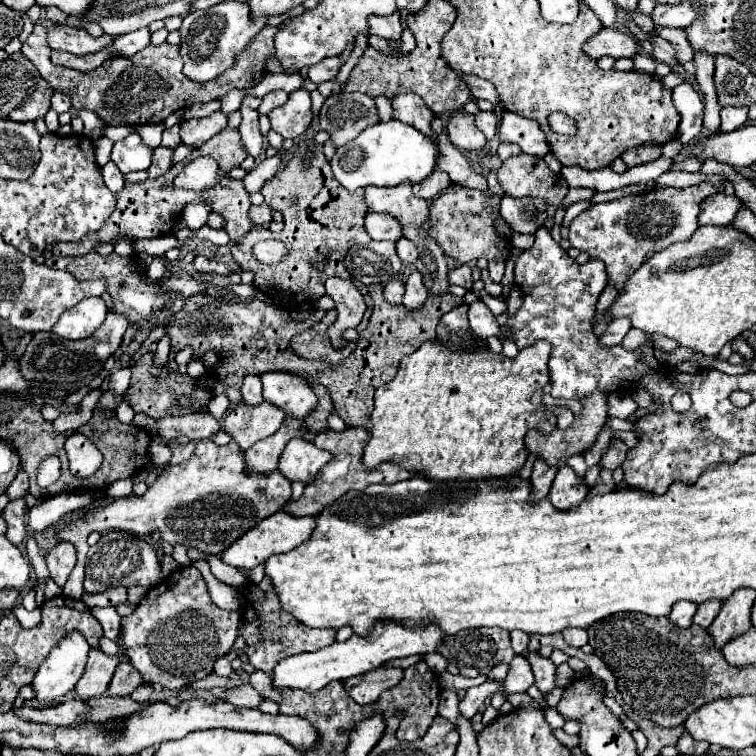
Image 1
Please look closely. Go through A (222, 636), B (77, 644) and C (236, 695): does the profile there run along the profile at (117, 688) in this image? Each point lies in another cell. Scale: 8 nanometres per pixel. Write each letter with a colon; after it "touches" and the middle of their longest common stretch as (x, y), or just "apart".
A: touches (135, 668)
B: apart
C: apart

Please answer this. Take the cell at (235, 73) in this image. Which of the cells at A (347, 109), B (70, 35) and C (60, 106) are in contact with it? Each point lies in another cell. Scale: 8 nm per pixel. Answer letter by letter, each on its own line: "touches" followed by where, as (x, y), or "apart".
A: apart
B: touches (46, 42)
C: touches (67, 96)

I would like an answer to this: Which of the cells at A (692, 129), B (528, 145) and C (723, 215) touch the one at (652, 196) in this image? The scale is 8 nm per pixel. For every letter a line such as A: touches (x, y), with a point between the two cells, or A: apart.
A: apart
B: apart
C: touches (699, 206)

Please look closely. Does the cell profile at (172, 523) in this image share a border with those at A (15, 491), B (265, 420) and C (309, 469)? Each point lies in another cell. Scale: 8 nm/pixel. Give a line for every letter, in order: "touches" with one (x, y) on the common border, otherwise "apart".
A: apart
B: touches (237, 444)
C: touches (284, 475)

